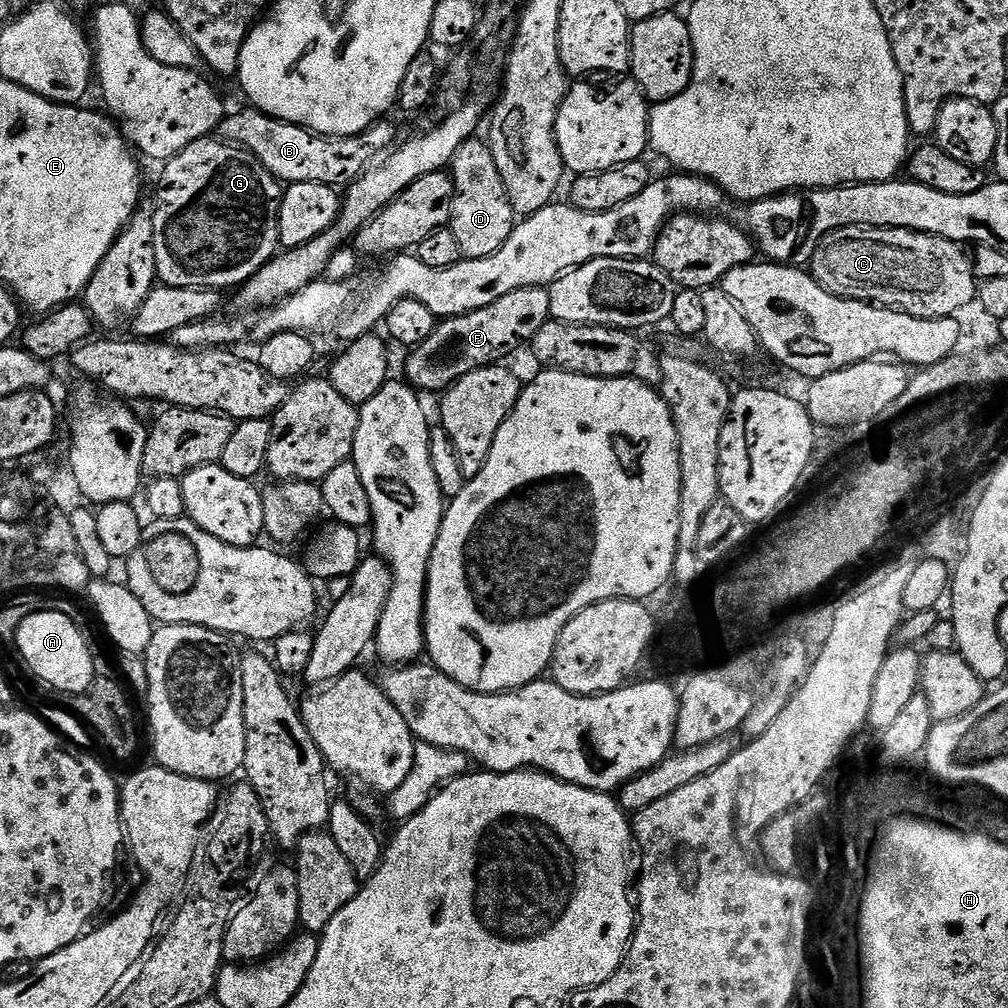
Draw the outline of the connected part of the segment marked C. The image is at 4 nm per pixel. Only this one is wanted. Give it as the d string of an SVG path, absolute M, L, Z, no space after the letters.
M850 226L849 228L834 230L822 237L816 249L813 250L810 257L810 275L828 292L833 292L835 296L845 296L847 300L862 300L872 306L883 306L918 318L926 318L927 320L941 320L947 316L955 317L960 314L956 312L960 312L963 308L968 308L971 304L974 304L978 296L978 281L972 269L972 261L969 253L961 245L955 244L953 240L922 234L921 232L911 232L905 228L859 228L858 226Z

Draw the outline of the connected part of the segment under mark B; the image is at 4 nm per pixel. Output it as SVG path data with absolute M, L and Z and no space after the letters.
M251 106L245 109L245 112L236 112L233 116L232 113L225 115L218 129L219 135L227 143L255 154L269 174L285 185L318 182L347 186L363 176L377 157L387 153L397 143L396 132L388 122L373 124L361 136L318 136L293 121L275 120Z

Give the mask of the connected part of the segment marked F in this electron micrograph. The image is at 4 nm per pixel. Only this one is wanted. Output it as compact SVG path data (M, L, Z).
M547 287L514 290L514 294L506 294L506 298L498 298L498 302L482 306L482 310L441 319L434 334L430 334L426 342L407 353L408 361L404 364L407 383L421 393L443 393L466 374L495 365L515 348L523 344L525 347L549 319L550 298Z

